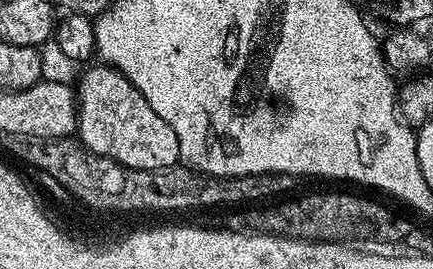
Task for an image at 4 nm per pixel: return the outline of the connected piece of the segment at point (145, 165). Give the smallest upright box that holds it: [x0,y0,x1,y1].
[76,64,179,170]

